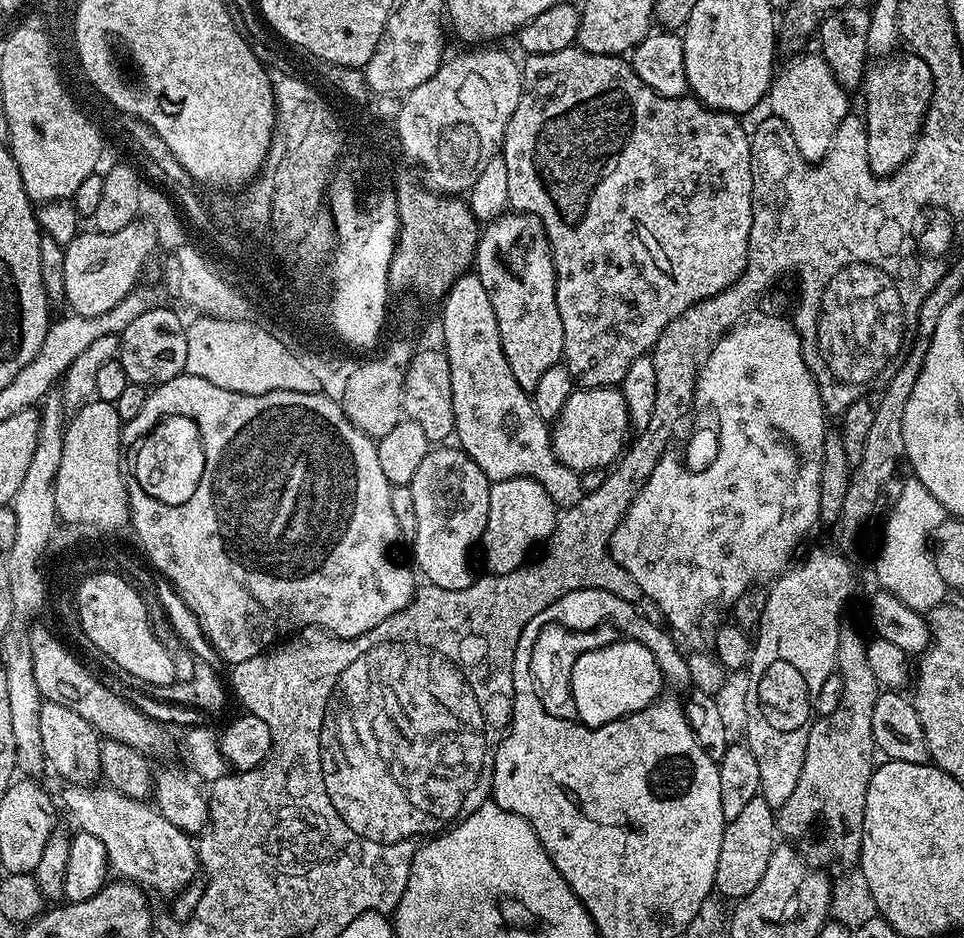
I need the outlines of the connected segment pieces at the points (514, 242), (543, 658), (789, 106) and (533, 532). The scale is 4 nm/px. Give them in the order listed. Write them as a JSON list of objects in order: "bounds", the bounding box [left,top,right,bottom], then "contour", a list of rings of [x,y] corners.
[{"bounds":[474,210,564,394],"contour":[[[508,210],[495,220],[487,221],[477,242],[474,271],[482,286],[486,286],[486,294],[490,294],[490,306],[494,306],[494,318],[498,322],[498,334],[506,362],[510,362],[510,371],[518,378],[518,386],[532,394],[546,370],[559,365],[564,354],[562,318],[556,305],[556,271],[540,219],[530,212]]]},{"bounds":[531,620,620,720],"contour":[[[550,620],[550,623],[542,624],[537,629],[534,646],[531,648],[531,674],[544,711],[552,717],[573,720],[577,714],[572,694],[574,662],[592,649],[615,644],[620,638],[620,632],[615,625],[606,622],[591,628],[572,628],[576,630],[570,630],[560,623],[562,622]]]},{"bounds":[766,56,849,162],"contour":[[[800,56],[792,60],[784,69],[775,73],[772,86],[768,90],[766,104],[769,104],[771,115],[782,118],[794,134],[794,142],[802,154],[802,158],[809,162],[819,162],[830,150],[830,142],[843,122],[849,115],[849,93],[834,78],[830,66],[823,56]]]},{"bounds":[482,476,557,576],"contour":[[[525,476],[495,481],[490,490],[490,514],[482,537],[484,564],[488,567],[485,569],[491,575],[501,576],[524,567],[529,559],[528,551],[539,540],[540,543],[547,541],[552,535],[557,515],[556,503],[538,482]]]}]

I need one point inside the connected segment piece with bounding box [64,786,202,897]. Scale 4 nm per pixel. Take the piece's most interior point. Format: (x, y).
(142, 846)

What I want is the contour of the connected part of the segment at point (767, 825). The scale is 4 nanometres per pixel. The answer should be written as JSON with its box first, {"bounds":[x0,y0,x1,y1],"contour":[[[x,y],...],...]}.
{"bounds":[715,795,777,902],"contour":[[[760,795],[750,798],[750,803],[739,812],[738,818],[725,823],[722,850],[718,850],[715,891],[729,896],[732,902],[738,902],[743,896],[750,894],[750,890],[754,890],[754,886],[762,882],[762,874],[766,874],[766,866],[777,846],[777,813]]]}

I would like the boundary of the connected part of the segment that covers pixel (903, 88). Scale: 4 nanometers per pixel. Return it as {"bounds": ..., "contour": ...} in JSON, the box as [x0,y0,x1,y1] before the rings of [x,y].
{"bounds":[862,54,934,176],"contour":[[[911,54],[896,55],[877,59],[880,61],[865,71],[862,81],[862,119],[868,130],[866,154],[877,176],[891,176],[912,157],[924,116],[932,104],[934,78],[930,74],[930,66],[926,66],[922,58]]]}

